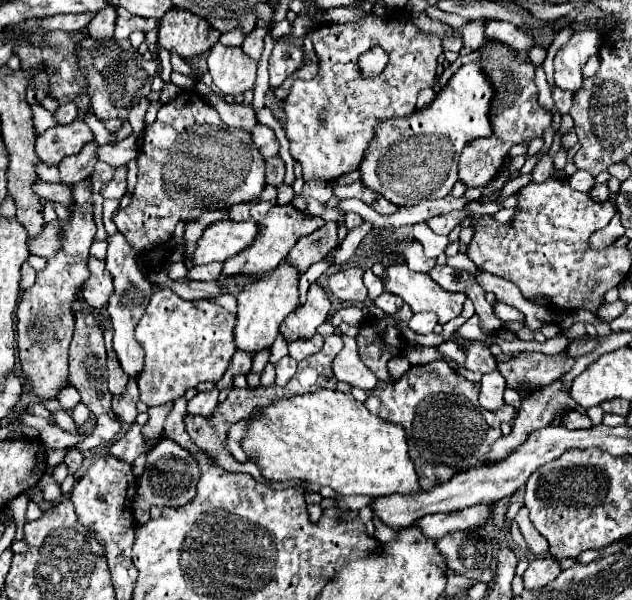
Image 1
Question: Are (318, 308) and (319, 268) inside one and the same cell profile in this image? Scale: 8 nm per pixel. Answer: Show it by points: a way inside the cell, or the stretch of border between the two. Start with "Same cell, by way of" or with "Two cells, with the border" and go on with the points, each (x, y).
Two cells, with the border (299, 306), (302, 306), (306, 302), (307, 292), (310, 288), (310, 285), (312, 285), (312, 283), (318, 282)

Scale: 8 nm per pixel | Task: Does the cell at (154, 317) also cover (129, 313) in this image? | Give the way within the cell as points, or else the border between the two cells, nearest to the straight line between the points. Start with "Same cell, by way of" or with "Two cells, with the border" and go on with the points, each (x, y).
Two cells, with the border (140, 343), (136, 339), (135, 328), (137, 322), (140, 322), (140, 319), (144, 316), (145, 306), (148, 306), (149, 298), (151, 298), (154, 290)

